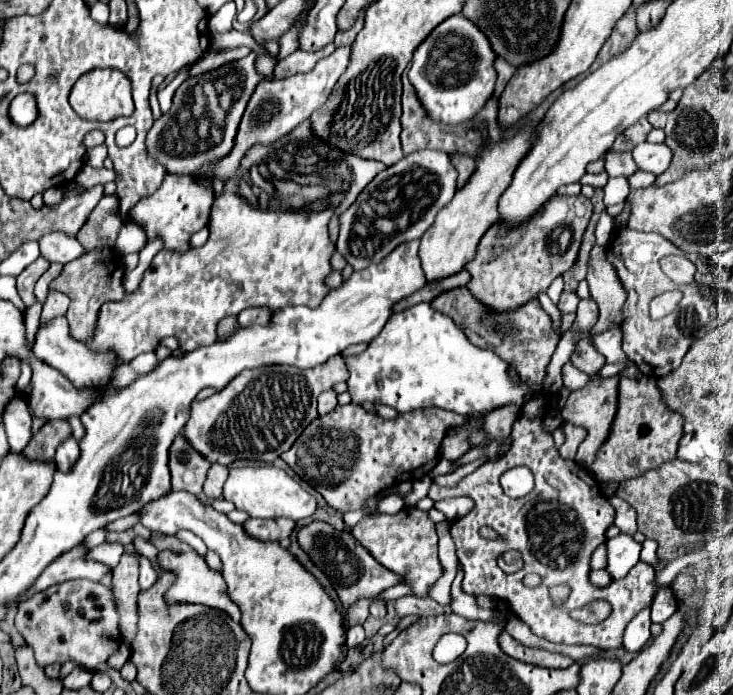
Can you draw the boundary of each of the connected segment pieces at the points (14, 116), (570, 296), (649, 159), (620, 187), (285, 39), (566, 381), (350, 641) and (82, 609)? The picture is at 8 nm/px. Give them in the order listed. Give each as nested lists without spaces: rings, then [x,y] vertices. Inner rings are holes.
[[[21,93],[17,95],[11,103],[9,103],[9,119],[13,125],[17,127],[27,127],[37,119],[37,105],[35,105],[35,97],[29,93]]]
[[[573,291],[573,293],[563,293],[563,295],[561,295],[561,299],[559,299],[559,303],[557,303],[557,309],[561,311],[561,315],[575,313],[577,303],[579,303],[579,299],[577,299],[575,291]]]
[[[639,143],[633,149],[633,159],[635,159],[639,169],[655,173],[655,175],[661,175],[669,167],[669,163],[671,163],[671,151],[663,143],[661,145]]]
[[[611,177],[609,183],[605,185],[605,205],[615,205],[615,203],[623,203],[629,195],[629,183],[625,177]]]
[[[301,19],[297,25],[293,25],[285,35],[281,35],[279,43],[279,59],[283,59],[285,55],[291,55],[293,51],[297,51],[297,35],[299,35],[299,27],[305,23],[305,19]]]
[[[571,361],[565,363],[565,367],[563,367],[563,385],[565,385],[569,391],[581,389],[587,381],[589,381],[589,375],[585,375],[583,371],[579,371]]]
[[[361,625],[357,627],[351,627],[349,633],[347,633],[347,647],[355,647],[355,649],[361,649],[361,645],[365,643],[365,631]]]
[[[89,579],[65,581],[37,593],[19,605],[15,617],[15,627],[23,635],[25,643],[33,647],[37,663],[49,665],[73,659],[89,671],[107,669],[109,655],[113,655],[121,643],[117,625],[119,613],[113,603],[111,589]]]

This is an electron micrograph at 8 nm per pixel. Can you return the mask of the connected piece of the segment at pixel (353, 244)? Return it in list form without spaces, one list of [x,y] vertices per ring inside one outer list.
[[[423,149],[403,157],[395,165],[381,171],[381,175],[377,175],[377,179],[361,191],[357,201],[339,215],[337,251],[355,271],[379,263],[397,245],[419,239],[435,221],[437,211],[453,199],[455,189],[457,171],[445,151]]]

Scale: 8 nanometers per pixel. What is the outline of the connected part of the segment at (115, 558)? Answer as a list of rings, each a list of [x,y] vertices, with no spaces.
[[[103,543],[91,551],[87,551],[87,559],[95,559],[99,563],[105,563],[107,567],[115,567],[123,555],[123,547],[119,543]]]

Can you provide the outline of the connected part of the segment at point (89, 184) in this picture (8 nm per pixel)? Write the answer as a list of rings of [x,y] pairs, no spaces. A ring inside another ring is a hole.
[[[84,165],[75,177],[75,181],[85,189],[92,188],[98,184],[113,182],[116,178],[116,172],[113,169],[105,167],[93,168]]]

